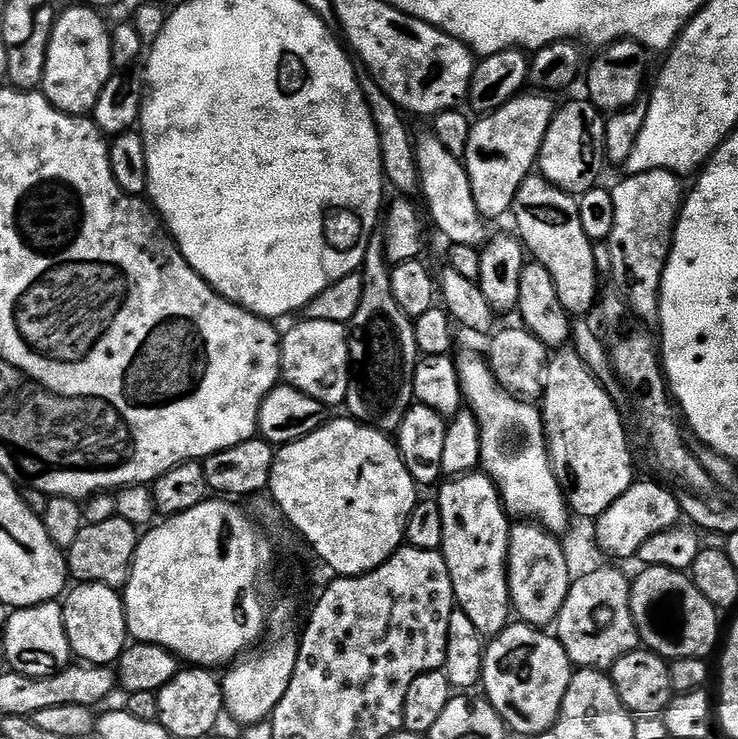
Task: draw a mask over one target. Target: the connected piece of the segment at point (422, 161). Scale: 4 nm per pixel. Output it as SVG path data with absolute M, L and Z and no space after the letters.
M428 134L424 141L417 143L414 148L416 158L416 175L418 177L419 195L424 195L424 204L432 215L432 224L449 240L449 245L460 245L466 248L475 249L483 245L486 240L484 227L486 221L478 214L478 208L474 206L474 196L470 190L470 180L464 170L463 163L459 157L450 154L448 148L442 146L442 142L436 140L435 135Z

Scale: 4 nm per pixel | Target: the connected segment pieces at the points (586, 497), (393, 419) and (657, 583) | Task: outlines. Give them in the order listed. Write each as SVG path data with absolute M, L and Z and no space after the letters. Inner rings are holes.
M560 350L547 362L542 415L548 461L569 509L580 516L601 516L634 482L632 456L624 441L620 416L604 393L605 385L592 376L575 351Z
M374 238L368 244L362 277L362 302L358 306L358 314L354 314L352 319L348 341L350 376L355 384L348 389L347 415L360 424L392 434L414 403L411 378L412 369L418 363L416 326L398 310L392 298L392 273L384 253L383 239Z
M645 567L630 584L630 614L639 643L669 662L701 658L716 644L720 632L718 609L692 584L691 575L669 568Z

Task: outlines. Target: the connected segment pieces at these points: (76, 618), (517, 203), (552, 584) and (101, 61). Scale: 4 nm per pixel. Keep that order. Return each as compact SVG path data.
M77 583L75 587L73 587L62 600L66 638L72 647L73 657L88 666L115 665L117 661L119 661L120 655L124 653L125 648L127 648L130 643L128 623L126 622L124 601L121 593L117 591L117 589L106 586L105 584Z
M533 174L525 180L524 185L518 190L512 203L510 216L511 219L516 219L514 232L521 245L526 249L527 255L535 263L542 265L546 274L550 274L558 302L564 311L572 318L587 317L598 302L598 295L596 296L596 256L592 253L593 241L588 240L582 234L582 226L578 223L576 200L569 193L562 192L553 184L549 184L543 176Z
M516 522L508 534L508 599L513 613L533 628L547 629L566 602L573 578L567 570L564 545L534 522Z
M89 8L61 11L52 26L52 37L48 43L42 91L52 107L68 116L87 117L114 75L109 25L104 25L99 11Z

